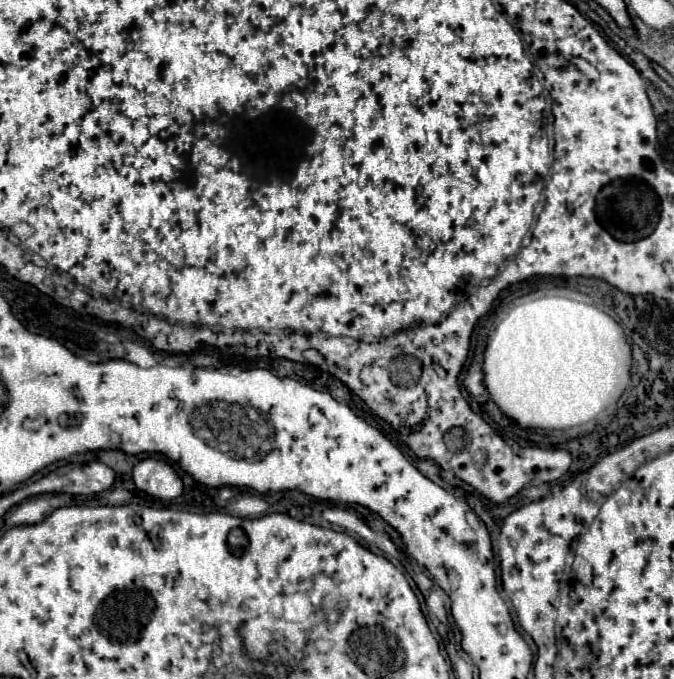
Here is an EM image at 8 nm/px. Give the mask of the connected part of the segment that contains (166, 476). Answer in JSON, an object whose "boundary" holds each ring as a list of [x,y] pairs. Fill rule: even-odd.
{"boundary":[[[147,457],[133,467],[133,481],[137,489],[163,501],[177,499],[183,493],[183,481],[175,469],[153,457]]]}

